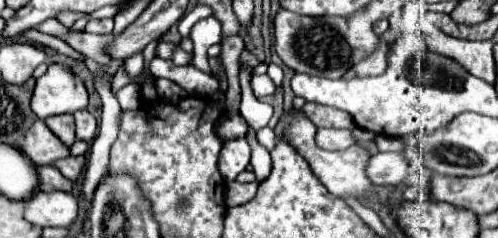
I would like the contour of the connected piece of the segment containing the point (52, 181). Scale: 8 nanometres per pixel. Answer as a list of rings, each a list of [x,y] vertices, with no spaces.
[[[36,166],[36,174],[38,174],[38,180],[40,180],[42,186],[50,184],[52,188],[66,190],[66,192],[70,192],[72,186],[74,186],[74,182],[68,180],[68,178],[64,178],[54,166]]]

